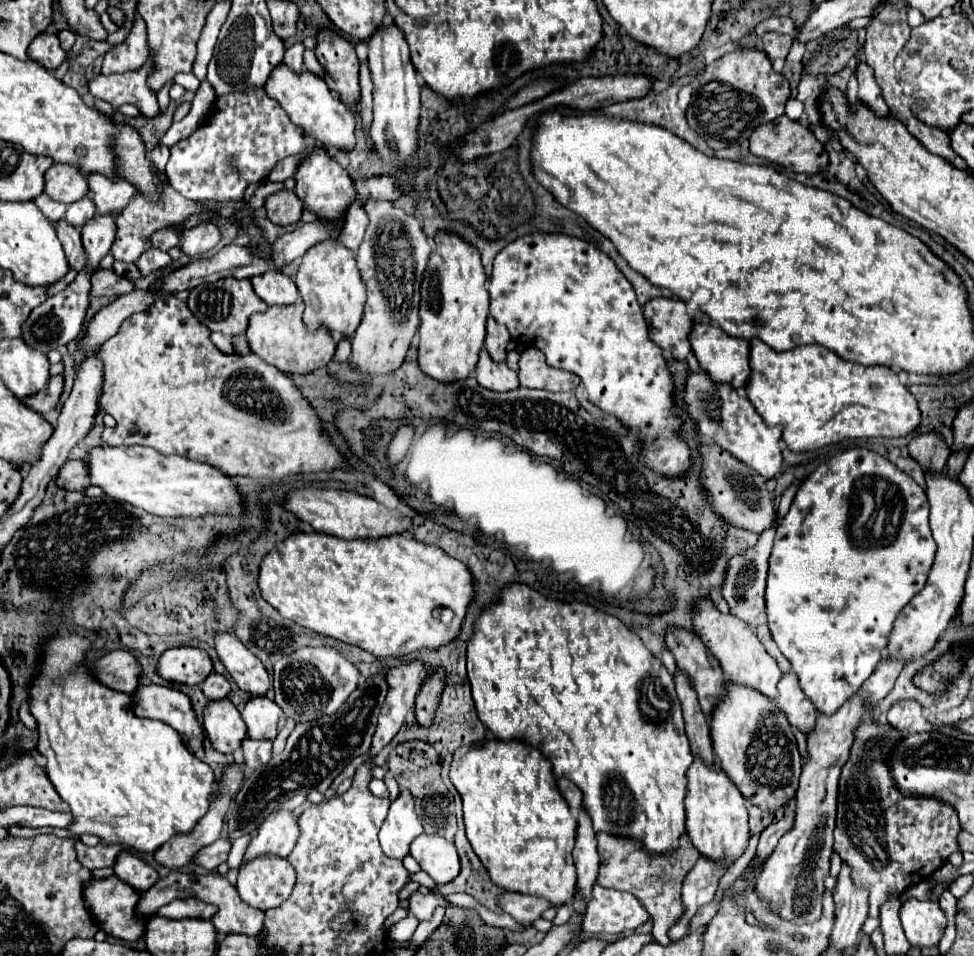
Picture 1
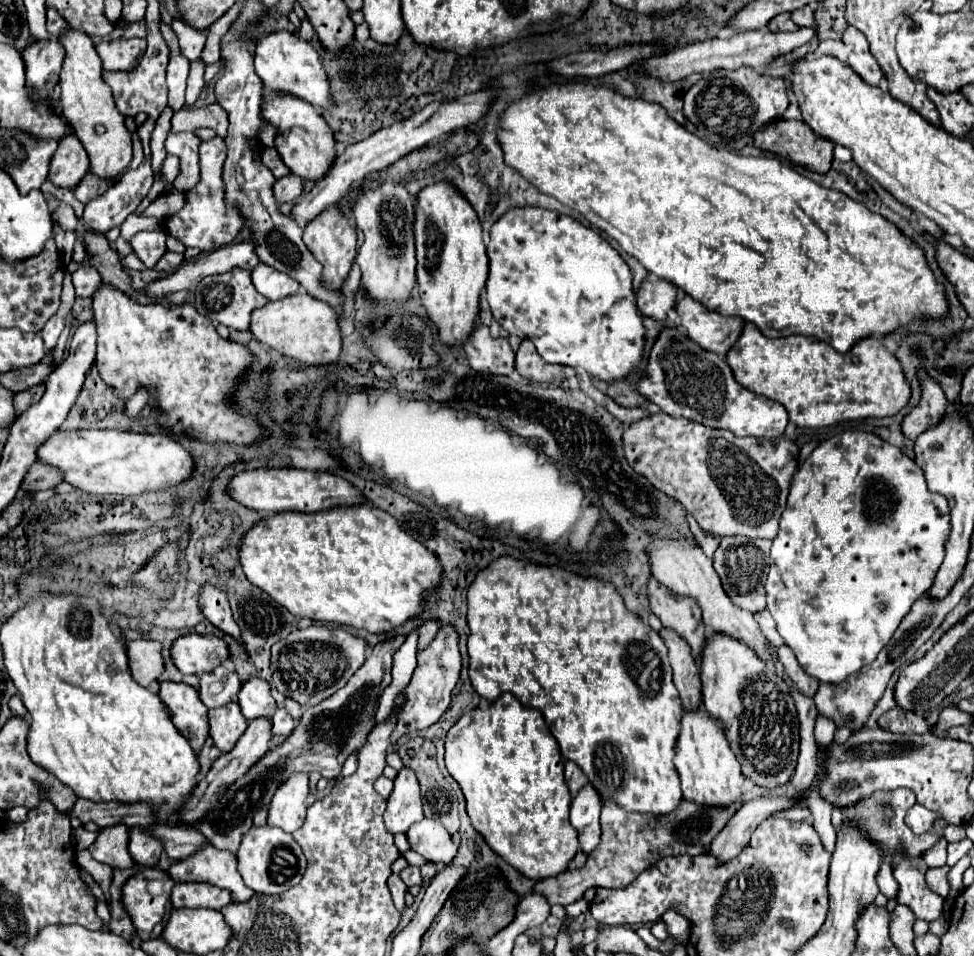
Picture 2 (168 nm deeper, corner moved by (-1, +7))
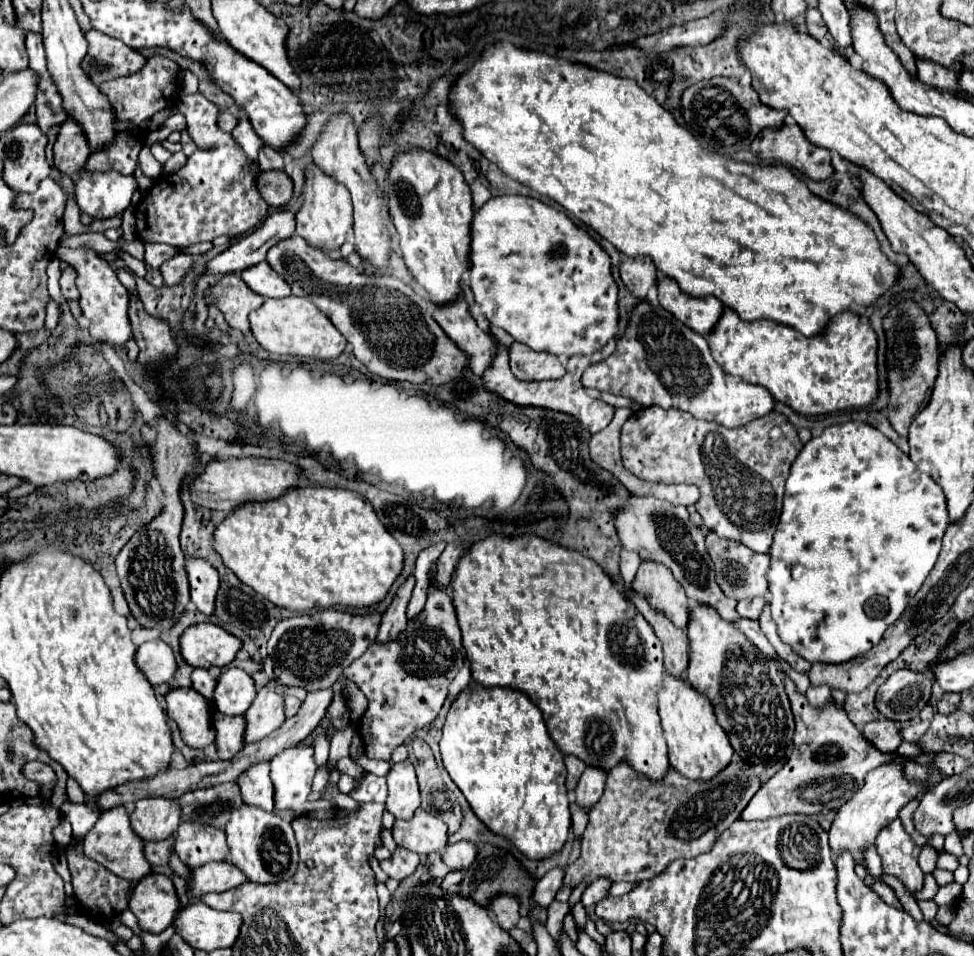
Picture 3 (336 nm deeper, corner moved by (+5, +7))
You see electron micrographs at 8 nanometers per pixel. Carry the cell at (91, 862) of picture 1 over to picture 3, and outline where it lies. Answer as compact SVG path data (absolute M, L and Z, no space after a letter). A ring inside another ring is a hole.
M125 806L111 808L99 816L97 824L89 830L87 840L83 842L83 852L87 858L99 862L101 866L111 870L113 874L119 874L125 880L139 880L143 878L143 874L151 872L151 864L145 860L143 854L143 842L129 826L129 814Z

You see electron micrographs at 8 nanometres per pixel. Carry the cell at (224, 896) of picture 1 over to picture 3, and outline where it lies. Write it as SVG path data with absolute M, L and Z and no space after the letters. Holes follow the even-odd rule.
M181 822L179 830L173 836L177 856L191 870L229 858L225 832L211 830L211 826L191 826L191 822Z

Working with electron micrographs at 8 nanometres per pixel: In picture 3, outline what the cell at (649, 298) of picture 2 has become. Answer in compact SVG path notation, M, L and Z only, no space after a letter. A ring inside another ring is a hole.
M623 256L621 280L637 300L647 300L649 288L657 284L657 270L645 258Z

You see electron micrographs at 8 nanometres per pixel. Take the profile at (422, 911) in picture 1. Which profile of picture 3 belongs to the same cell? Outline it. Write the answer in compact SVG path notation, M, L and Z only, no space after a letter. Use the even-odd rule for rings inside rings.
M397 848L389 860L383 860L381 862L381 868L385 874L389 874L391 878L395 880L403 880L407 876L411 876L415 872L415 868L419 866L419 854L415 852L409 852L409 850L403 850L403 848Z

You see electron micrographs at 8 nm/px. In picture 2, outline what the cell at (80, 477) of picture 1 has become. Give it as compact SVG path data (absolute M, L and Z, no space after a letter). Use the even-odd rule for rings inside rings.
M35 462L33 466L29 466L23 482L21 482L21 490L49 490L53 486L57 486L61 482L61 472L55 470L53 466L45 466Z

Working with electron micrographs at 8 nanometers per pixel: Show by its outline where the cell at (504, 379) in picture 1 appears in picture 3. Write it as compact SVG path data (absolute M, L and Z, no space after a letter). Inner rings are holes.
M465 300L453 302L451 306L437 306L433 318L459 346L459 350L467 354L473 374L481 376L483 370L491 368L491 358L495 358L497 354L497 342L477 326L473 316L469 314Z

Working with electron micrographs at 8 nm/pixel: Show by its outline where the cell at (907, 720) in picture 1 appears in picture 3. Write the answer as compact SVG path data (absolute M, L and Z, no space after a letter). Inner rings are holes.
M879 718L869 722L863 728L863 734L867 736L867 740L871 740L879 750L891 752L901 744L901 730L895 728L895 722L891 722L889 718Z

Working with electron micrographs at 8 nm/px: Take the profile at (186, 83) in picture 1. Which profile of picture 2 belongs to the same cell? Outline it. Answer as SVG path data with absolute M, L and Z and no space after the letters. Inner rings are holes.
M173 20L171 22L171 28L175 30L175 34L179 36L179 46L181 46L181 52L185 58L189 60L197 60L203 46L205 46L205 34L201 32L195 32L193 28L185 26L181 20Z

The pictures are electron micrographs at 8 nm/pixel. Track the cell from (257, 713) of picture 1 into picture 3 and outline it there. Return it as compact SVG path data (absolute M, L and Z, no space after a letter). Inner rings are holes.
M229 668L219 676L219 686L215 688L215 706L223 714L243 716L255 696L255 680L239 668Z

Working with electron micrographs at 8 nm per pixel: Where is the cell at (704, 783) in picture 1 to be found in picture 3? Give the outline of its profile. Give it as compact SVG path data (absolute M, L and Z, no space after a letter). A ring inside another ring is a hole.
M665 674L663 690L659 692L659 716L669 746L669 764L685 778L707 782L731 764L733 748L713 714L711 702L707 702L703 694L695 692L685 680L667 678Z

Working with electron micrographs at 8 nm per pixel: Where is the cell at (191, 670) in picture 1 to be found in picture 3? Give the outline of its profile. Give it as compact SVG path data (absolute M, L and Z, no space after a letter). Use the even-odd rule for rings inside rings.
M215 624L189 626L181 640L179 650L187 664L193 668L223 668L241 648L241 640Z

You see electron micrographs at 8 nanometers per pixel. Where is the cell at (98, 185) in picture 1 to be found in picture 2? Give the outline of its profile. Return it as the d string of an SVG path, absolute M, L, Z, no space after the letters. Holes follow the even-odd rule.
M69 28L61 34L59 44L65 48L65 60L59 74L59 88L61 88L61 112L63 118L69 120L73 132L85 146L91 172L99 178L113 178L117 180L129 166L133 152L131 152L131 132L125 126L125 116L117 110L113 102L113 94L109 86L103 82L103 68L101 58L95 52L93 40L81 32Z

